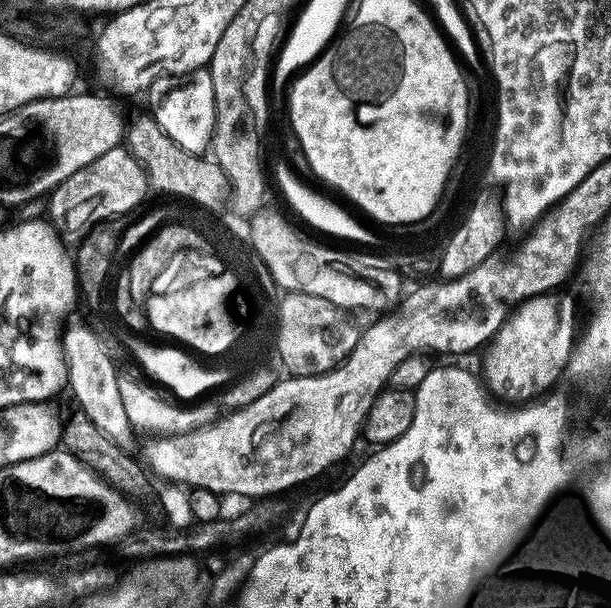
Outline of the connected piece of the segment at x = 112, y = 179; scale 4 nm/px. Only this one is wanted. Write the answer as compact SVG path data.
M121 146L114 150L106 150L102 158L94 158L90 166L82 166L66 182L52 189L47 197L47 219L53 228L60 233L65 245L79 244L80 237L85 236L96 224L115 221L116 216L124 216L132 212L150 192L148 175L144 167L134 158L127 147Z

